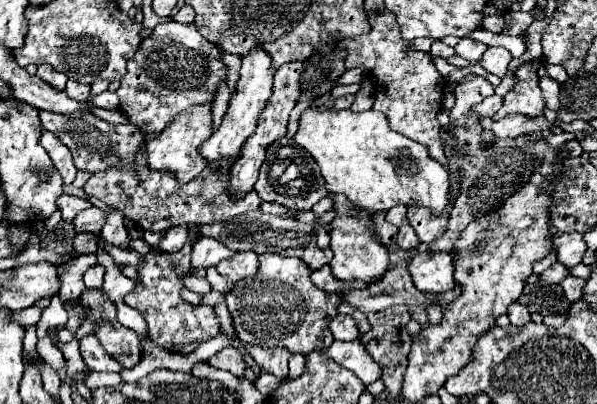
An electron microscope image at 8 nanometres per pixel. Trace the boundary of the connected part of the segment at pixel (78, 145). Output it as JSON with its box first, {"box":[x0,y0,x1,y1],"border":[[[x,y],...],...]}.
{"box":[40,111,144,173],"border":[[[40,111],[40,121],[64,145],[68,145],[68,149],[74,155],[76,167],[90,171],[90,173],[98,173],[108,167],[116,167],[116,163],[120,163],[120,161],[128,163],[128,159],[132,159],[132,155],[136,155],[140,143],[144,141],[144,135],[140,135],[140,131],[136,131],[136,127],[132,127],[132,123],[112,125],[112,123],[106,123],[98,117],[94,117],[88,111],[82,113],[80,117],[68,117],[68,115],[52,113],[52,111]]]}

